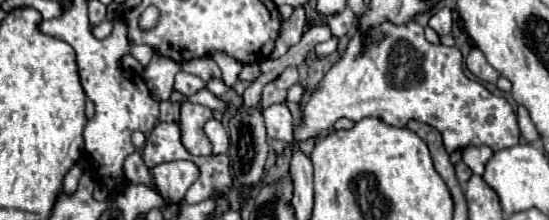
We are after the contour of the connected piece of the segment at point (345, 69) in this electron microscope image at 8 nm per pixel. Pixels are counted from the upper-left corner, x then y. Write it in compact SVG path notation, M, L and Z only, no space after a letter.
M409 21L401 27L393 27L393 23L383 23L371 31L373 43L369 47L361 45L361 33L357 31L347 47L343 59L339 59L321 79L321 85L313 91L311 99L303 105L301 121L295 123L293 141L303 143L307 139L319 137L323 131L331 131L335 121L351 119L361 121L363 117L379 115L387 125L405 127L409 119L423 121L435 127L443 135L443 145L447 153L457 149L465 149L469 145L487 145L493 151L501 151L501 147L513 147L519 143L519 125L517 115L505 97L489 93L481 83L471 81L463 75L463 57L457 47L443 47L433 45L425 39L423 27L415 21Z

